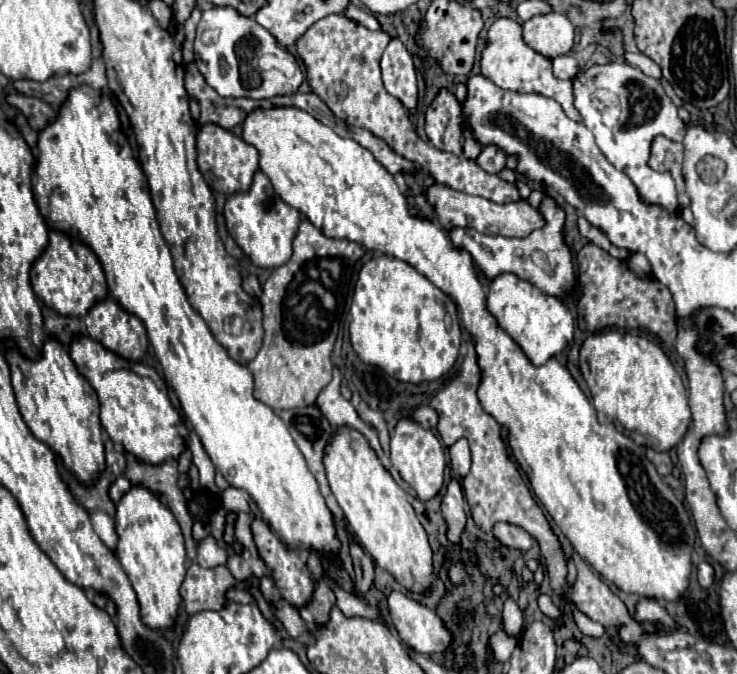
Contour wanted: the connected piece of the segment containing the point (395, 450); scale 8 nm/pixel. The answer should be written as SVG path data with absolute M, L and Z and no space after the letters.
M412 418L400 420L398 426L394 428L394 436L390 440L390 462L400 472L402 480L416 490L422 502L432 500L440 492L444 484L444 468L446 468L446 456L442 444L430 430L424 430Z

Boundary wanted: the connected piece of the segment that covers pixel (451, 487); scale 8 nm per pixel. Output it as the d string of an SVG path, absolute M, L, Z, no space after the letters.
M452 480L446 486L446 496L442 499L441 513L448 524L447 538L454 545L460 543L460 536L466 526L465 502L461 485L456 480Z

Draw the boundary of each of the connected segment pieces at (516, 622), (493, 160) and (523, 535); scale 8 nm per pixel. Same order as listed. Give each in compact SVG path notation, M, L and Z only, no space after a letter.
M508 598L504 602L504 610L502 610L502 624L504 624L504 632L508 636L518 636L524 630L524 620L522 620L522 610L518 608L518 604Z
M484 146L480 156L476 158L476 162L488 174L498 174L506 164L506 154L496 146Z
M498 522L498 524L494 526L492 534L494 534L494 538L496 538L502 546L518 548L518 550L522 550L522 552L530 550L530 546L532 546L532 542L534 542L532 536L530 536L526 530L518 528L518 526L514 526L514 524L508 524L508 522Z

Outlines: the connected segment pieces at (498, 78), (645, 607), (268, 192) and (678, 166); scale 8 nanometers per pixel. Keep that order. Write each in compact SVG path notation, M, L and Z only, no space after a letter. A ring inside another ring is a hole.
M502 18L496 24L492 24L488 28L488 44L482 50L482 58L480 58L480 66L482 66L482 74L486 78L490 78L494 84L498 84L500 88L508 88L514 92L536 92L536 94L544 94L548 98L554 98L566 112L568 118L580 122L580 114L574 108L574 94L572 81L564 82L558 80L552 74L552 62L548 58L544 58L542 54L538 54L536 50L532 50L524 40L522 40L522 26L510 18Z
M644 598L638 602L636 606L636 620L648 620L648 622L656 622L656 624L662 624L666 630L672 630L676 624L674 620L668 616L668 612L656 602L656 600L650 600L650 598Z
M260 170L256 172L248 192L228 196L224 206L224 218L230 236L236 240L236 244L242 248L242 252L250 258L254 266L276 268L288 262L288 258L292 256L292 240L300 224L300 212L282 202L266 174L262 174Z
M656 136L652 140L652 154L650 154L650 168L658 170L658 172L668 172L672 174L674 182L676 182L676 190L678 190L678 206L686 208L690 206L690 198L684 190L684 178L682 178L682 144L680 142L672 142L664 136Z

